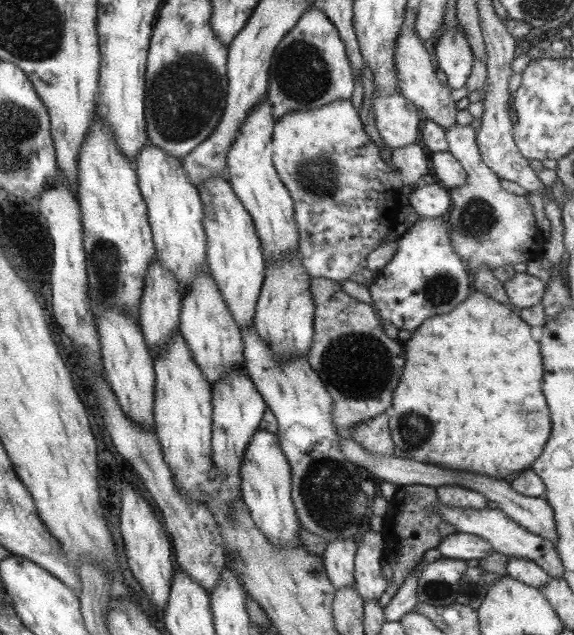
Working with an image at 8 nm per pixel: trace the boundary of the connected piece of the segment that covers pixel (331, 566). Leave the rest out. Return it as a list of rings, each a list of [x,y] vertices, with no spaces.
[[[341,538],[328,542],[323,554],[323,569],[336,589],[354,585],[355,556],[358,541]]]

